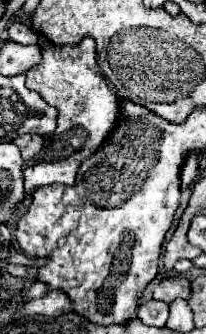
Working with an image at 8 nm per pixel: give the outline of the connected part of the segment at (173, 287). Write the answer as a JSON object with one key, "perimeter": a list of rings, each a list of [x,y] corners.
{"perimeter":[[[174,275],[174,277],[162,279],[162,281],[156,285],[154,293],[152,293],[152,299],[164,301],[164,303],[168,303],[168,305],[170,305],[174,299],[178,299],[178,297],[182,297],[182,299],[188,299],[188,297],[190,297],[190,281],[188,281],[186,277],[182,277],[182,275]]]}

